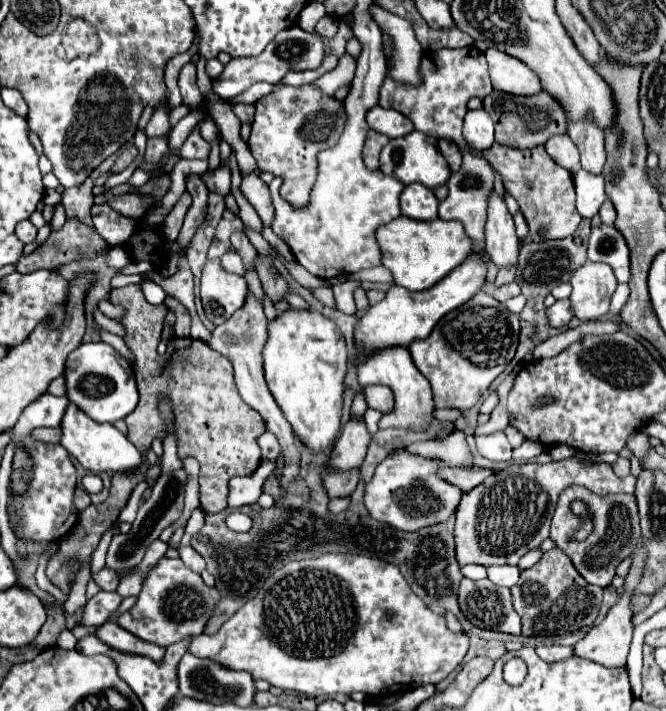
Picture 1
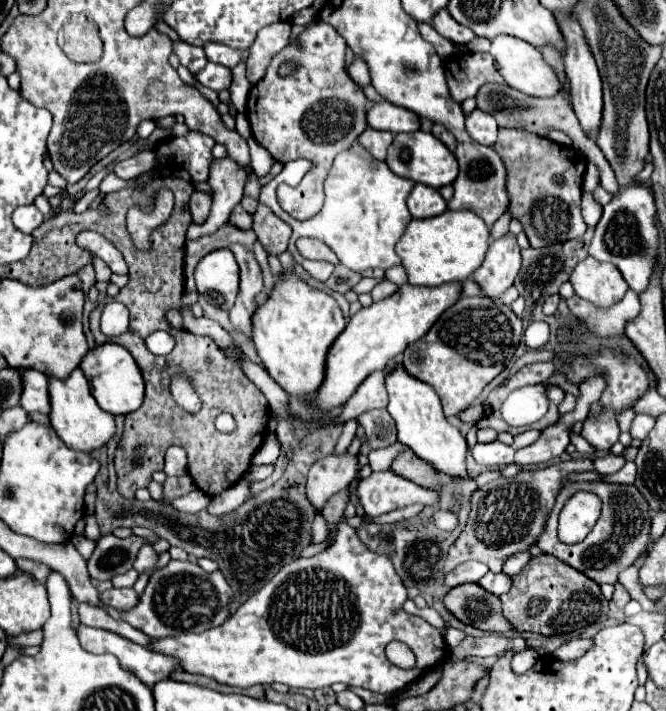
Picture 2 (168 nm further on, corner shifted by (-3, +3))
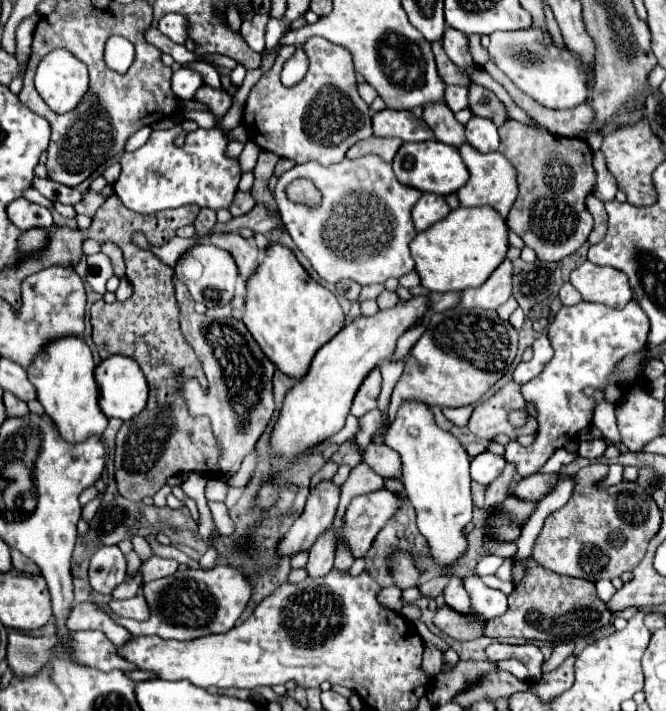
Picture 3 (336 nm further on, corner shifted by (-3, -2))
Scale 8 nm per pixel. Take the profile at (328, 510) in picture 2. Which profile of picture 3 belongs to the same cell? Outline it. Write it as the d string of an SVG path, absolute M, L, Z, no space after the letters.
M329 527L311 547L309 561L307 561L307 573L311 577L323 577L331 571L333 559L335 559L335 531Z

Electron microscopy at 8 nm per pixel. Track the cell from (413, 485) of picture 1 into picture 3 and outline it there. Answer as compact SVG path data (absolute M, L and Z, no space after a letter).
M379 489L367 495L359 495L351 499L347 513L345 513L345 529L337 533L337 541L341 537L347 539L355 557L363 557L371 547L375 535L383 529L383 525L397 513L403 505L403 497L389 491Z

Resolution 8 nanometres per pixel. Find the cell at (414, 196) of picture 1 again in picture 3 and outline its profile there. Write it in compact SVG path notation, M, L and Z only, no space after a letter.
M423 193L421 199L415 203L411 215L417 231L425 231L431 227L435 221L441 221L449 215L449 205L445 203L445 197L435 195L435 193Z

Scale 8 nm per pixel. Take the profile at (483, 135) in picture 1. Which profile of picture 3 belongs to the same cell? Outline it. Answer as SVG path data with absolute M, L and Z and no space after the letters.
M471 117L469 123L465 125L465 137L467 143L473 145L481 153L495 151L499 145L499 135L495 123L483 119L483 117Z

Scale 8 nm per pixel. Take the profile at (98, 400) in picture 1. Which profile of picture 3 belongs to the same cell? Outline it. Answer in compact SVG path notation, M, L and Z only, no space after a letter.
M111 355L107 359L103 359L97 367L95 367L95 381L99 385L99 407L107 417L117 417L121 421L133 419L135 415L141 413L141 409L147 405L147 381L143 371L139 369L139 365L135 361L131 361L129 357L119 357L119 355Z

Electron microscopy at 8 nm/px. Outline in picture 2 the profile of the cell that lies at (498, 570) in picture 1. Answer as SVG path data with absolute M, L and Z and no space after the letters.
M487 572L483 578L477 580L477 584L483 586L483 590L487 590L487 592L491 592L491 594L495 594L495 596L501 596L501 594L509 592L509 588L511 588L511 578L509 578L507 574L503 574L503 572L499 572L499 574Z

